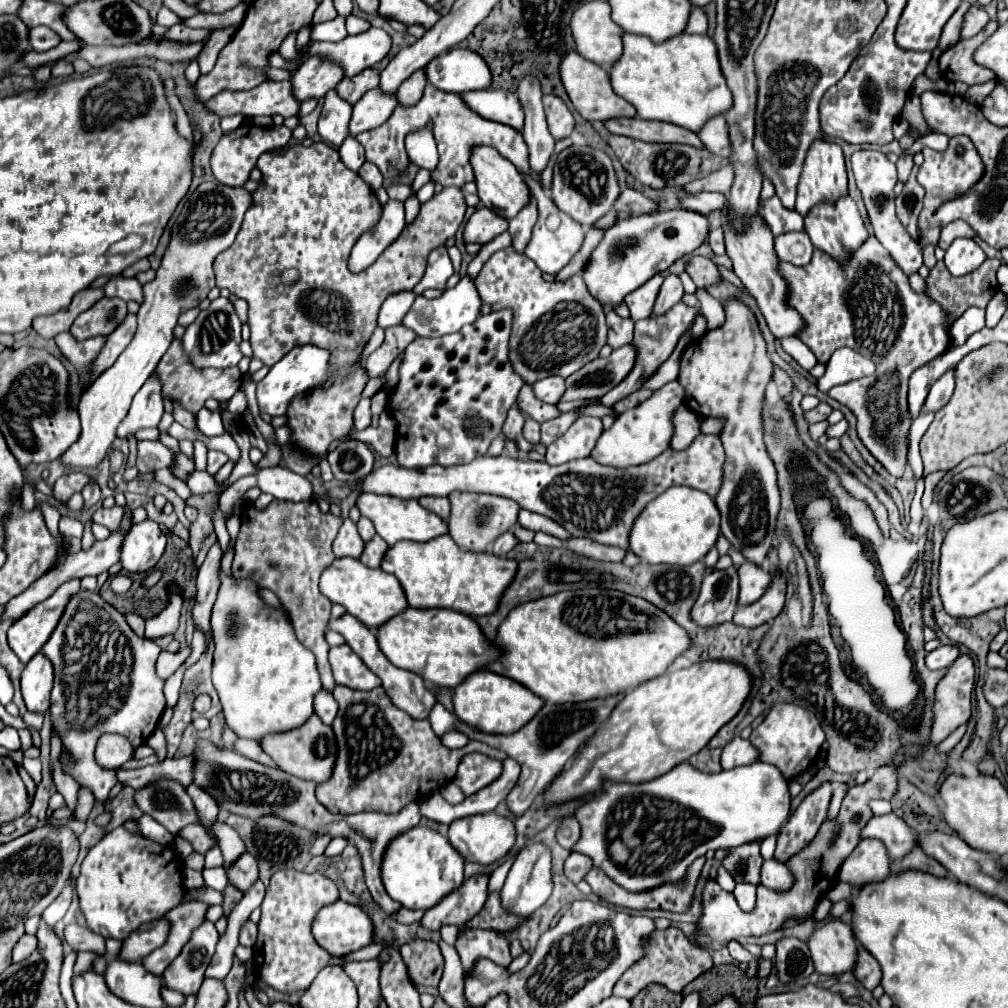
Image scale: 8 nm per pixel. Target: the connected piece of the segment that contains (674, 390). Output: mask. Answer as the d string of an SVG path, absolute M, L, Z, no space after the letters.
M678 380L668 382L652 398L642 402L638 408L632 408L620 414L620 418L616 418L612 428L602 432L600 440L596 442L596 448L592 450L592 458L612 468L630 468L630 466L646 464L648 460L654 460L670 446L672 428L674 428L672 414L682 402L684 402L684 388L680 386L680 382Z

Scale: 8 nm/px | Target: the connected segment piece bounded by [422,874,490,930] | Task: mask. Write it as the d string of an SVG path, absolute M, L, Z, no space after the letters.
M476 874L464 880L464 884L456 888L452 896L446 896L444 902L440 900L436 908L430 908L426 912L426 916L422 918L422 926L428 930L440 930L440 926L444 924L460 926L472 916L476 916L486 902L488 880L490 874Z

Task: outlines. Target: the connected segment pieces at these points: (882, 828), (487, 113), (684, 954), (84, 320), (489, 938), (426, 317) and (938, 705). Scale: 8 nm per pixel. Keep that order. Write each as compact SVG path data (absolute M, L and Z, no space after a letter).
M896 814L872 816L872 820L868 820L864 830L860 832L860 838L868 838L868 836L882 840L892 860L900 860L912 848L916 848L916 832L908 828L906 822L900 820Z
M476 90L462 94L464 102L480 116L492 122L506 124L522 132L524 126L524 110L520 100L510 90Z
M672 926L668 930L654 930L646 946L646 958L640 960L636 966L632 966L628 972L624 972L624 976L618 980L614 988L614 994L632 1000L648 984L660 984L666 986L670 992L680 994L686 988L686 984L690 984L694 978L708 972L710 968L712 968L710 952L690 942L690 938L680 928Z
M102 298L92 308L82 312L70 332L78 340L86 340L92 336L110 334L122 320L126 318L126 302L120 298Z
M462 930L456 938L456 950L466 974L472 972L475 962L480 958L492 960L504 968L512 962L510 942L504 932L496 930Z
M464 276L456 288L450 288L446 290L442 296L440 296L440 302L434 302L434 300L426 300L424 296L416 296L416 302L412 304L410 312L406 314L404 318L404 326L414 330L416 336L422 336L422 338L438 338L438 336L444 336L444 334L452 334L452 332L458 332L462 326L466 324L472 324L478 314L480 314L480 306L482 306L482 300L476 292L476 286L474 282Z
M960 654L936 686L934 726L930 734L934 746L970 718L974 678L974 660L968 654Z

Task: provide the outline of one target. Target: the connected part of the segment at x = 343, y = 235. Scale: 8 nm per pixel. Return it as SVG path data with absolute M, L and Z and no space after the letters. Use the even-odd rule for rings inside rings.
M314 142L308 148L302 144L288 144L280 152L264 152L258 158L258 170L264 174L264 184L258 186L258 190L252 194L254 202L246 212L242 230L238 232L234 244L214 260L216 286L228 288L230 294L248 302L248 326L252 332L250 344L254 358L262 360L264 364L276 364L286 352L292 350L292 346L302 344L316 344L318 348L328 348L334 352L334 358L330 358L330 376L336 376L336 380L328 388L324 382L312 388L312 392L296 396L286 412L286 426L292 430L290 444L312 458L322 458L330 442L346 436L352 428L352 412L360 402L362 390L368 382L366 370L362 366L354 366L358 364L364 346L378 326L376 320L382 302L390 294L412 290L420 282L430 250L444 246L446 240L452 238L460 228L466 214L466 200L460 188L442 188L442 192L434 194L432 200L422 204L414 224L406 226L400 238L392 242L372 266L360 274L352 274L346 264L348 254L360 234L370 230L380 220L382 206L376 200L372 188L368 188L368 184L364 184L356 172L342 164L338 150L324 142ZM286 268L300 270L300 280L292 286L280 282L280 274Z

